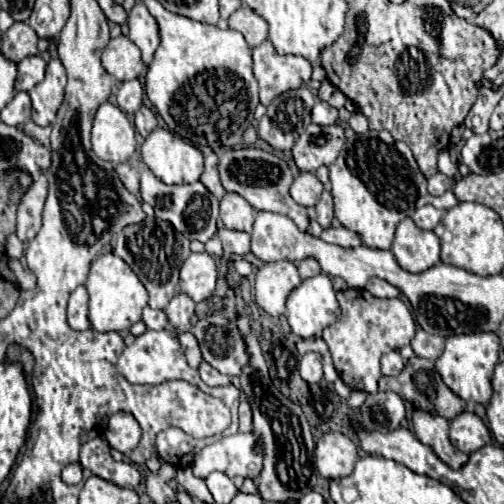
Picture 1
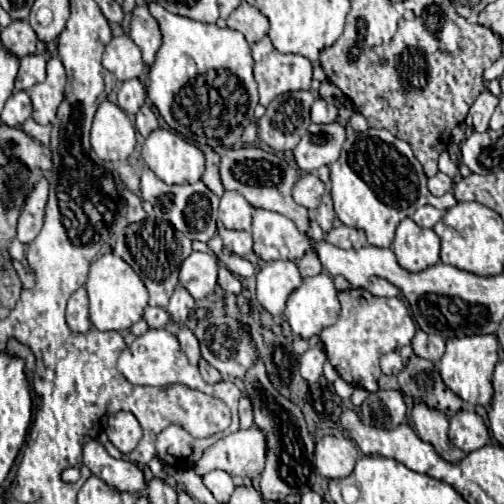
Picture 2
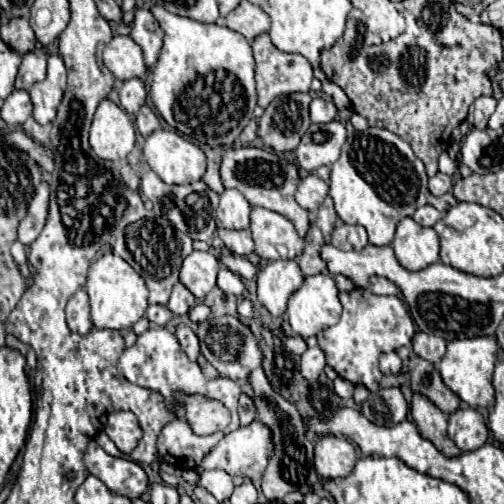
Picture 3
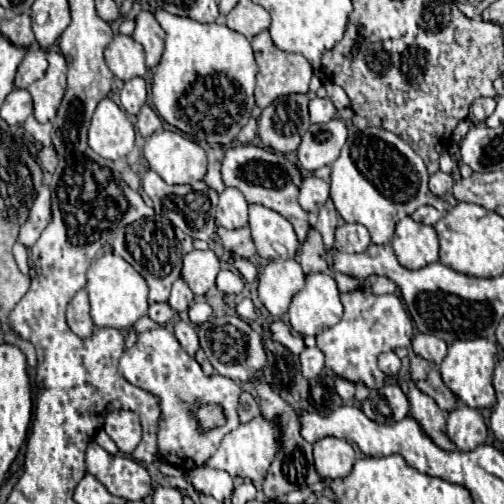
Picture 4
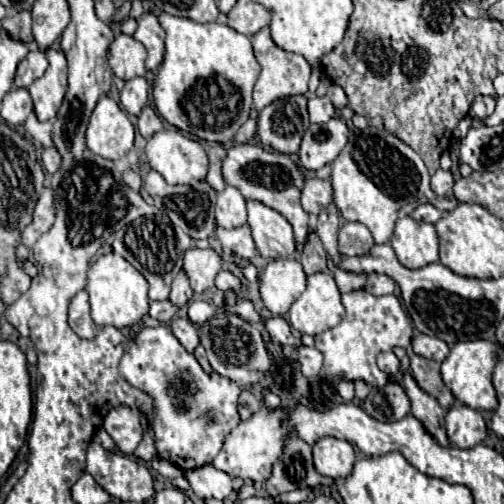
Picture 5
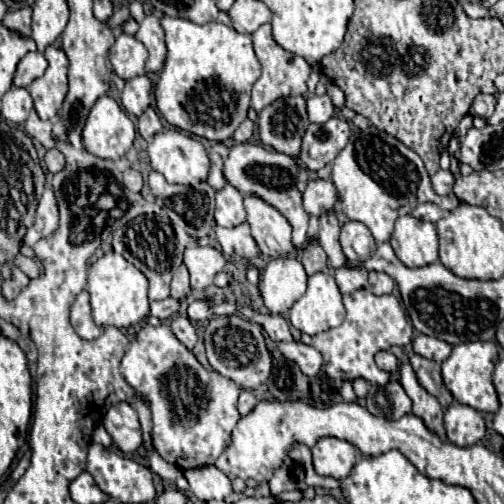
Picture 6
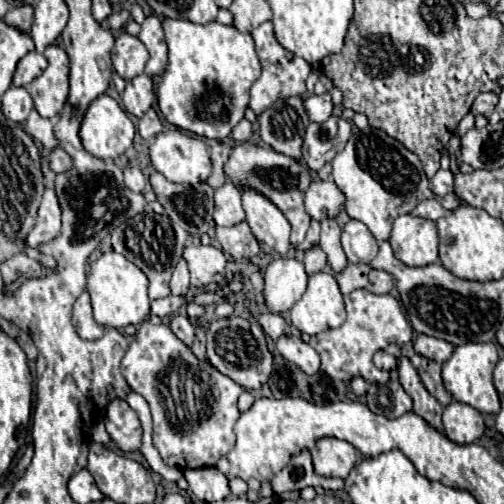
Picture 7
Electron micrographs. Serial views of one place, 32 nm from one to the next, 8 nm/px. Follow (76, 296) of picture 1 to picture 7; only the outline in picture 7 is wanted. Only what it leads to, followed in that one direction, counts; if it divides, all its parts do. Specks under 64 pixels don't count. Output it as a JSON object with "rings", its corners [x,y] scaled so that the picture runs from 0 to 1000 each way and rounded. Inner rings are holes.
{"rings":[[[163,579],[155,587],[155,595],[147,599],[147,611],[143,611],[143,643],[155,659],[159,671],[167,675],[190,675],[206,663],[206,651],[198,643],[187,639],[183,631],[183,607],[179,607],[179,587],[175,579]]]}

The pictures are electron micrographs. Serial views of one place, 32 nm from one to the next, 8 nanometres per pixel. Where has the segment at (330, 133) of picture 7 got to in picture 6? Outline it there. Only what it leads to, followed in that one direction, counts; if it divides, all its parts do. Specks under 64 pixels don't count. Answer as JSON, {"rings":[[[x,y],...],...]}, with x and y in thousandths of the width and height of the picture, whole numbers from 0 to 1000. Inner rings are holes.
{"rings":[[[659,230],[647,246],[615,246],[599,274],[599,298],[591,313],[611,337],[635,337],[679,302],[690,270],[694,250],[675,230]]]}

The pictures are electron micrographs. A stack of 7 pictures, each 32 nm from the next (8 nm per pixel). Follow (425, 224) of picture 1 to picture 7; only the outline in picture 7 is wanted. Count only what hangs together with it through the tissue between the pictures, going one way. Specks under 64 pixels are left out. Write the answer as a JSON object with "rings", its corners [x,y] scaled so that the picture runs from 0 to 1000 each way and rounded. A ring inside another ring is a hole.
{"rings":[[[841,397],[841,401],[833,401],[821,417],[817,417],[817,425],[821,429],[833,429],[833,433],[841,433],[841,437],[869,437],[869,433],[877,433],[881,429],[881,413],[865,401],[865,397]]]}

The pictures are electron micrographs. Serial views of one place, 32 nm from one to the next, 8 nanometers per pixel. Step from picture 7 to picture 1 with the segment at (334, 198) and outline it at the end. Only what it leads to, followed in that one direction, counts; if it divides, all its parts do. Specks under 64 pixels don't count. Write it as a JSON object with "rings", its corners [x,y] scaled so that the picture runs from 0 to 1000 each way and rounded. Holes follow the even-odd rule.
{"rings":[[[595,341],[575,369],[575,389],[599,409],[623,409],[635,397],[639,377],[643,369],[619,341]]]}

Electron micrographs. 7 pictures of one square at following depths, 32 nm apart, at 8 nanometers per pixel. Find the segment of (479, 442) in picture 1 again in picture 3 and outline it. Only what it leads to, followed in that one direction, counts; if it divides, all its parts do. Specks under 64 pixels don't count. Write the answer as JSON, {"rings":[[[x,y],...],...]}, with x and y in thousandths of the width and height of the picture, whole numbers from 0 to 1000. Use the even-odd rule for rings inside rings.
{"rings":[[[913,810],[889,829],[889,869],[917,897],[937,897],[964,881],[968,849],[944,813]]]}

